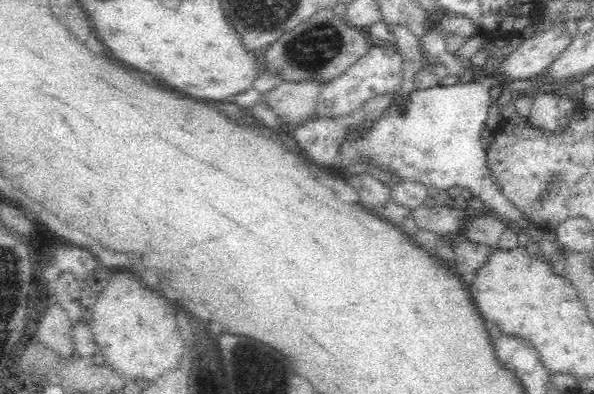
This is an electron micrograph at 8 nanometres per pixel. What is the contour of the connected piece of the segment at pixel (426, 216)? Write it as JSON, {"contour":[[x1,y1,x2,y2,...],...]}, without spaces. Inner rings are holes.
{"contour":[[432,201,422,202,412,209,413,218,417,226,428,228,432,232,459,236,466,220,466,208,452,209,436,206]]}

